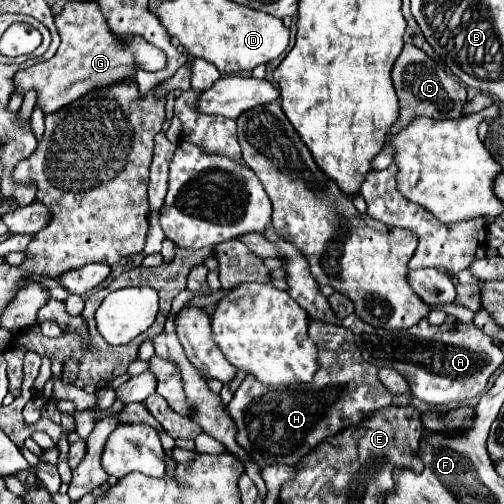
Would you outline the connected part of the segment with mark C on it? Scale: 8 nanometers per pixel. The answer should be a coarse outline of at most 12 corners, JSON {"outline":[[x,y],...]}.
{"outline":[[405,43],[391,79],[401,109],[389,133],[417,115],[461,119],[467,89]]}

